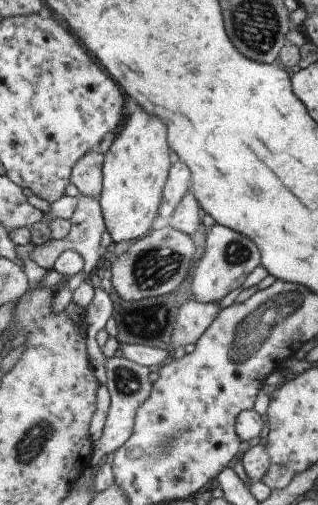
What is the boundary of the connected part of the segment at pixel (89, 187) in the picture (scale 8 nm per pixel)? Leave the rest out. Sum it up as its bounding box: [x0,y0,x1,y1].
[70,149,103,198]

